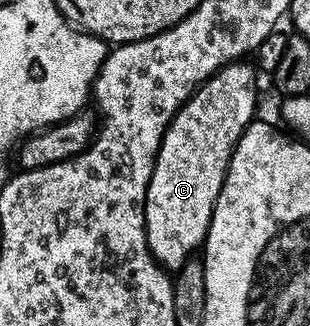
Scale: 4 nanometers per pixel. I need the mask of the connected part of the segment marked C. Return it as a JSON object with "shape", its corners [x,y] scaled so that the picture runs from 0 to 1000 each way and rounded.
{"shape":[[[739,193],[713,206],[687,236],[674,236],[561,353],[516,442],[484,574],[471,586],[465,669],[484,770],[503,804],[545,831],[581,828],[668,733],[677,672],[723,571],[723,540],[748,485],[748,463],[774,417],[787,411],[787,393],[810,383],[829,356],[826,285],[813,270],[826,261],[832,224],[810,196],[787,196],[800,193]]]}

